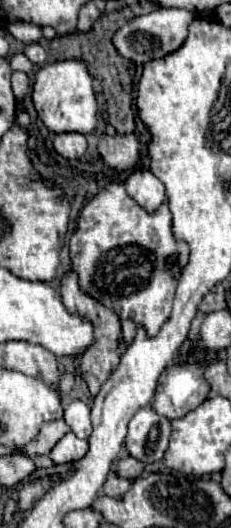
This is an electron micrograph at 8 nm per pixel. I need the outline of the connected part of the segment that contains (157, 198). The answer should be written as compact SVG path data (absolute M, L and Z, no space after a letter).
M134 170L126 178L124 188L126 188L128 196L132 200L136 200L150 214L154 214L166 200L164 184L150 170Z

